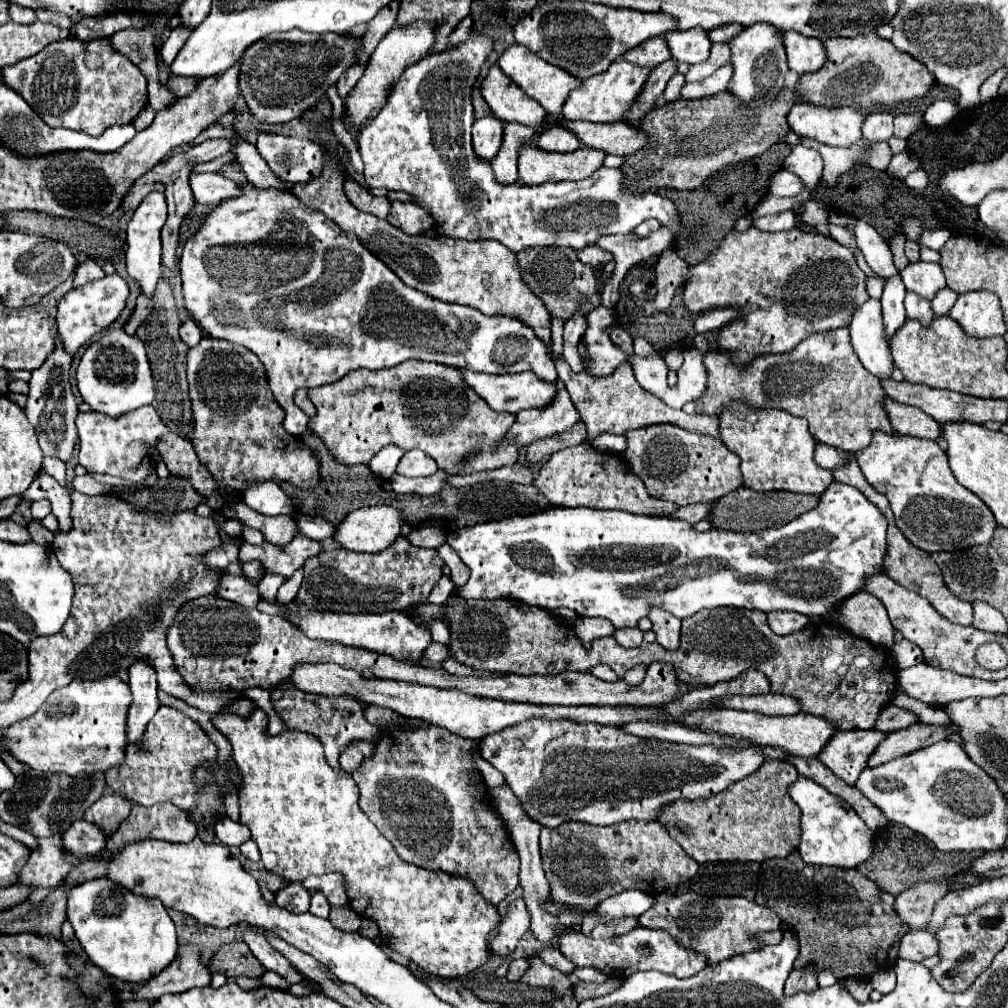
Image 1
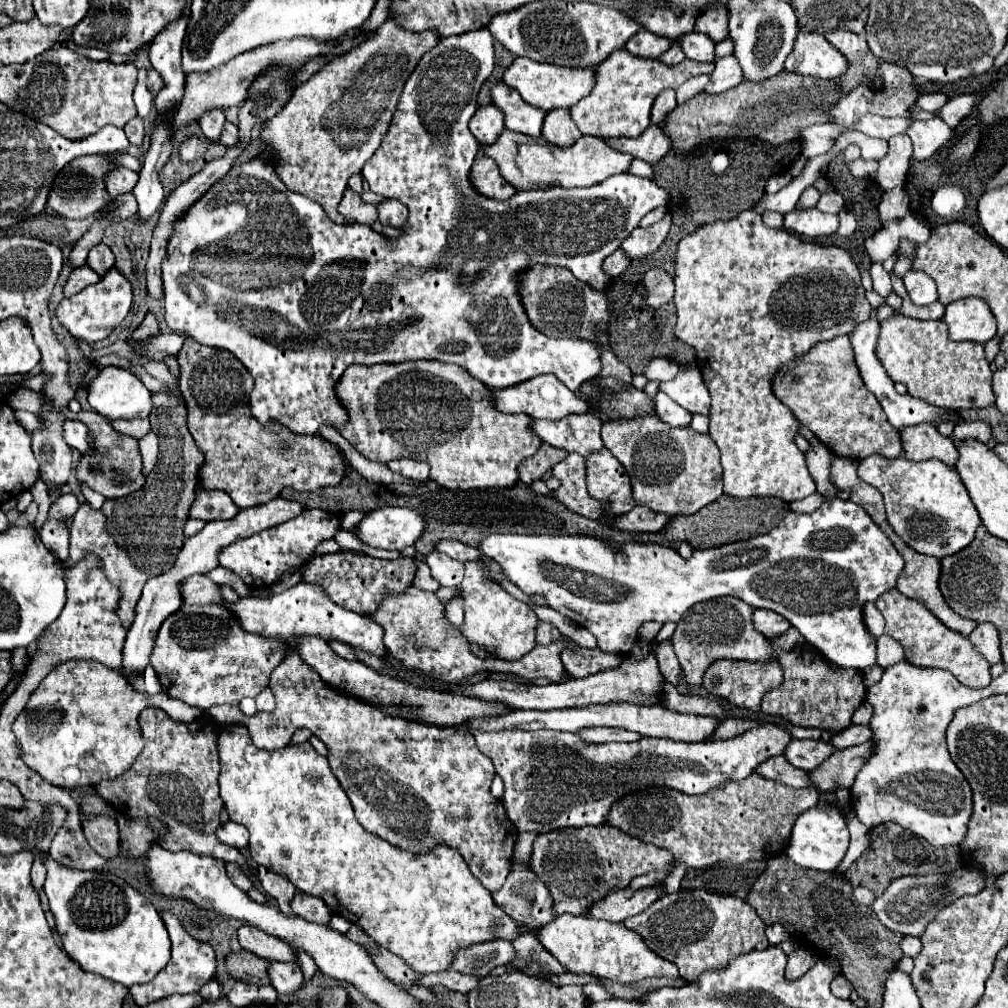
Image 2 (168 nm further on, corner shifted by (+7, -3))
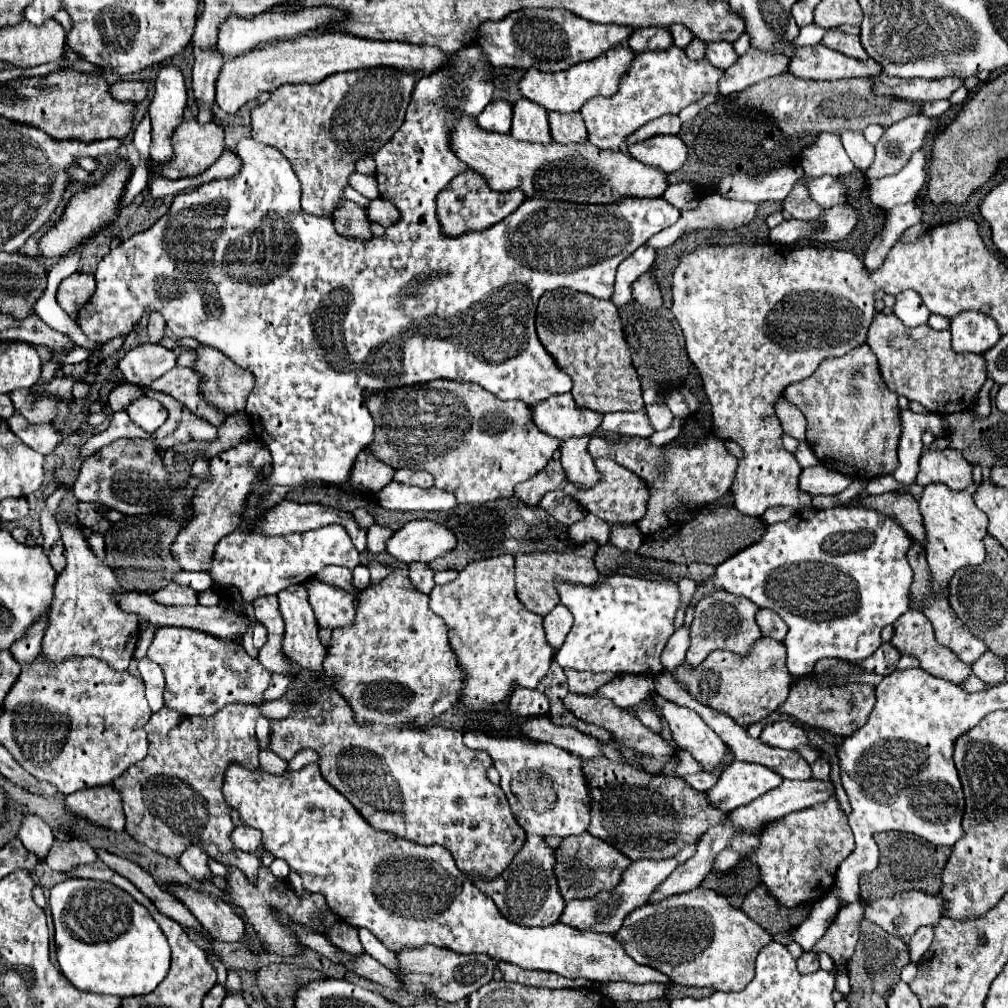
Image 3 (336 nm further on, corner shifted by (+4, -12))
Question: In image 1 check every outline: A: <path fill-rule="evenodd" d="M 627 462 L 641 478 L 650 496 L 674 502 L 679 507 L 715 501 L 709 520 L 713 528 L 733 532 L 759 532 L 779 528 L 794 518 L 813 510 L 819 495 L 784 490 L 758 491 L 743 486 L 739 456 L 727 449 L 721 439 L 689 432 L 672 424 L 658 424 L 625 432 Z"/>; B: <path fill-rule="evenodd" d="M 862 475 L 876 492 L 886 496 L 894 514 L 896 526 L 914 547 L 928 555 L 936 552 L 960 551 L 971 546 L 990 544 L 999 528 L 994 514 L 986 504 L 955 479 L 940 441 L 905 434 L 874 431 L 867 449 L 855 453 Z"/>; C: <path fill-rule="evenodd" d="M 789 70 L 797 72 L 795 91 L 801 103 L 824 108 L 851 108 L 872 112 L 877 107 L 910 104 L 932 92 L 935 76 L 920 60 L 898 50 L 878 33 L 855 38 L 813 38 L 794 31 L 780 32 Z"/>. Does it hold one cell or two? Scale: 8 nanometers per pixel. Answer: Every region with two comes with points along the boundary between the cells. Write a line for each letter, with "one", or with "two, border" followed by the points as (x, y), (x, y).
A: two, border (742, 485), (728, 493), (715, 501)
B: one
C: two, border (821, 39), (821, 44), (825, 49), (825, 61), (817, 69), (799, 74)

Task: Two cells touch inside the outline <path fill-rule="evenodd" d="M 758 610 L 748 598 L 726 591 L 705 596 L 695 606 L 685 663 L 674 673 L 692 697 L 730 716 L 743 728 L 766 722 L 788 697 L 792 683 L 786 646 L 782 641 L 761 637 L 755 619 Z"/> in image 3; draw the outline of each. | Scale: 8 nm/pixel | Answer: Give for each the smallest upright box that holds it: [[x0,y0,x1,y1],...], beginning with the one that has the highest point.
[[684,591,761,668],[674,637,792,728]]

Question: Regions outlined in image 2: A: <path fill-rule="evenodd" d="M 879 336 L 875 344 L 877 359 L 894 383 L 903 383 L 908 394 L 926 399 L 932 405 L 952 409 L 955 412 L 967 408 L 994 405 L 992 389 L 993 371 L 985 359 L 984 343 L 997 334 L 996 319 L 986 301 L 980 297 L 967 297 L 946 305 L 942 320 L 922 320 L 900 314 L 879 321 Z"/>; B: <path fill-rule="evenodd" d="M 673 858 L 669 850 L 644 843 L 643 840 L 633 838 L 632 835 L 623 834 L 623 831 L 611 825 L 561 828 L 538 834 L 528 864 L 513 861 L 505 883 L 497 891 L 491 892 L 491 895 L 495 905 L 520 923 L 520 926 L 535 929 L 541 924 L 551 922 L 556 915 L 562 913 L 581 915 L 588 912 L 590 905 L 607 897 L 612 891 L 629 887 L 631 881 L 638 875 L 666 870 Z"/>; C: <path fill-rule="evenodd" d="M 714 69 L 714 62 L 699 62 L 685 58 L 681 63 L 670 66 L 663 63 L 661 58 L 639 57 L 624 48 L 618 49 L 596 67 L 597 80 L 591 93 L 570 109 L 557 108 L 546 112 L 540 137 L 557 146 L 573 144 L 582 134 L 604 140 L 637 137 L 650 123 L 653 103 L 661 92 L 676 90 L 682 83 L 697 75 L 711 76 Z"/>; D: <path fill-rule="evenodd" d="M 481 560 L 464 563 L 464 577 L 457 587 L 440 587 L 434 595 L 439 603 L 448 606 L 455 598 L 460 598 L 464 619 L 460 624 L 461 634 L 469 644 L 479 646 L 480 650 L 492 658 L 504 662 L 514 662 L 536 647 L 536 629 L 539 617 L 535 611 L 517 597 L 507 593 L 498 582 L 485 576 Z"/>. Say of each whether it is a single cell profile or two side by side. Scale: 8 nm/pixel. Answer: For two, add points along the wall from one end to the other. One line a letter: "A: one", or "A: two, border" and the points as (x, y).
A: two, border (942, 320), (947, 326), (947, 335), (953, 340), (971, 340), (983, 344)
B: two, border (529, 863), (530, 868), (550, 892), (553, 901), (552, 906), (556, 914)
C: two, border (568, 109), (574, 122), (581, 134)
D: one

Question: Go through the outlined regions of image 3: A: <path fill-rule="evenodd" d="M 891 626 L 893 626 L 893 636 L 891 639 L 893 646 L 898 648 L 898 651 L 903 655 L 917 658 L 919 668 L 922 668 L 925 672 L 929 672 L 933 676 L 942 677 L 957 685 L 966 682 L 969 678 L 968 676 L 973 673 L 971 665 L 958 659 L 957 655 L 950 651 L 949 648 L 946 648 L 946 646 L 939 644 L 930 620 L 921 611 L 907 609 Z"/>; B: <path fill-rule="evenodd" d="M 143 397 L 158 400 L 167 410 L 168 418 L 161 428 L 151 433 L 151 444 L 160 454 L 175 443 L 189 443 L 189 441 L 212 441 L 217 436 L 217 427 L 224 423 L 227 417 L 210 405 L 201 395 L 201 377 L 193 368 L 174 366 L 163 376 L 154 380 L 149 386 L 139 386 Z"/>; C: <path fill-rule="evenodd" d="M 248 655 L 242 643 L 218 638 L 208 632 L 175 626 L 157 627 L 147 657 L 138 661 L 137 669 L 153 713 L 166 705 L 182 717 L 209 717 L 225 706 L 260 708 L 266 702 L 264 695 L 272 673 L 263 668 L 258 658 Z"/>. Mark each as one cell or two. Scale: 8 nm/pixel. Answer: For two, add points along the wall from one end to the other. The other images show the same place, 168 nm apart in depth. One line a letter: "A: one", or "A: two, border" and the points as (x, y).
A: one
B: two, border (150, 386), (152, 390), (163, 391), (181, 401), (216, 427)
C: two, border (146, 657), (153, 661), (163, 673), (164, 689), (162, 699), (165, 704)

